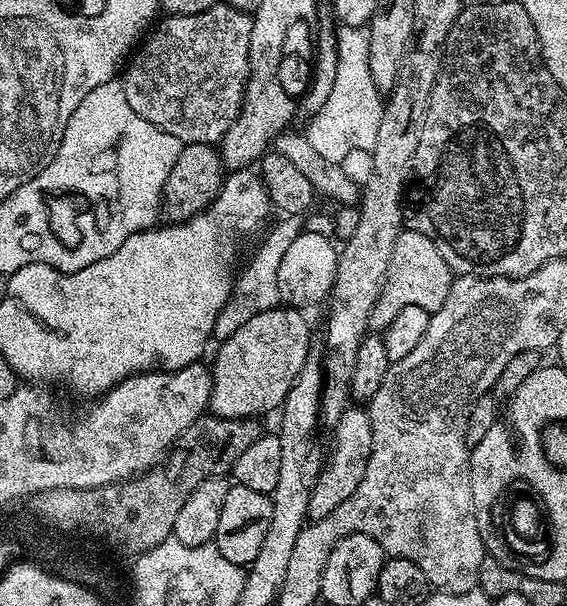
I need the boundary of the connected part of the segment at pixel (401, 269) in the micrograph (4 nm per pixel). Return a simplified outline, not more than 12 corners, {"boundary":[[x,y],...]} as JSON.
{"boundary":[[401,230],[369,328],[406,305],[442,309],[453,278],[438,245]]}

